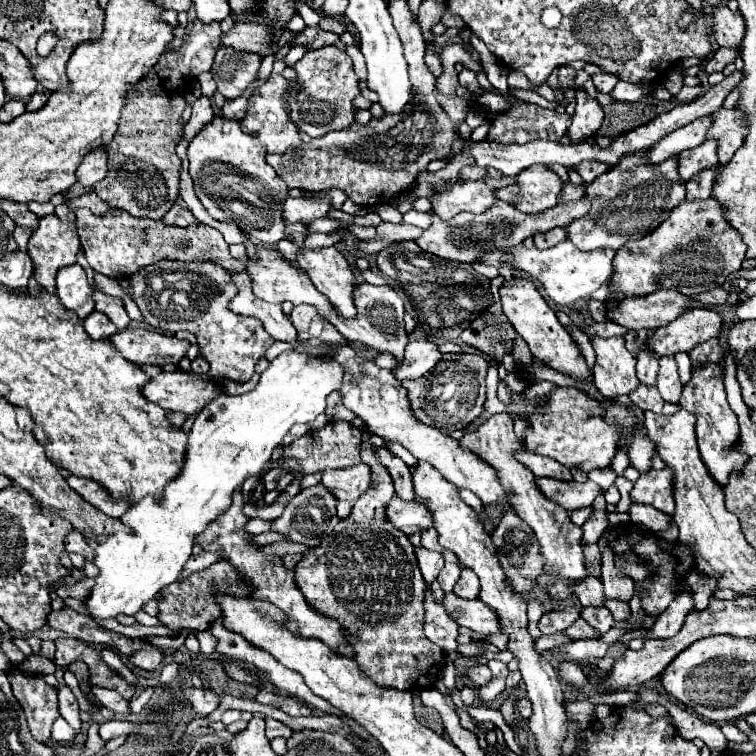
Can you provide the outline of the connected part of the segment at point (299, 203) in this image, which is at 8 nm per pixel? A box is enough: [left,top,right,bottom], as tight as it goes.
[284,197,332,223]

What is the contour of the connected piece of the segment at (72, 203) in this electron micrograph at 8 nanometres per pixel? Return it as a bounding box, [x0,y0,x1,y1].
[66,193,108,215]

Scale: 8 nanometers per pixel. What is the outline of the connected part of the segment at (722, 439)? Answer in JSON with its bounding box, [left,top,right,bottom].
[680,365,750,487]

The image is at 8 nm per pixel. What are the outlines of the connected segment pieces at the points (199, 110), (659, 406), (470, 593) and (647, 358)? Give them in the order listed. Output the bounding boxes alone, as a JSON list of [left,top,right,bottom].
[[184,95,214,141],[630,387,680,415],[452,569,478,599],[638,349,658,385]]

